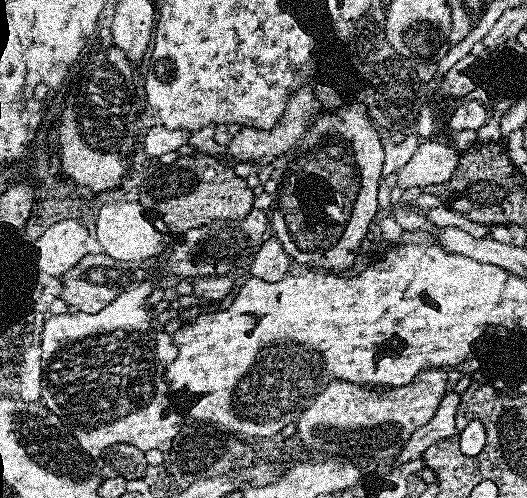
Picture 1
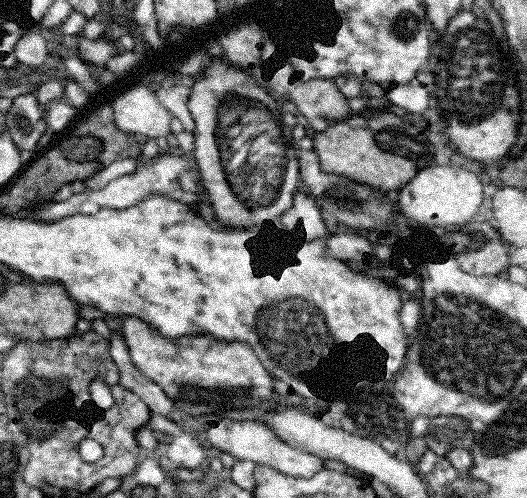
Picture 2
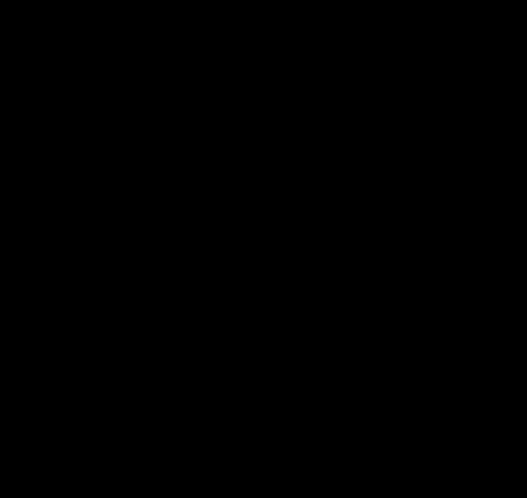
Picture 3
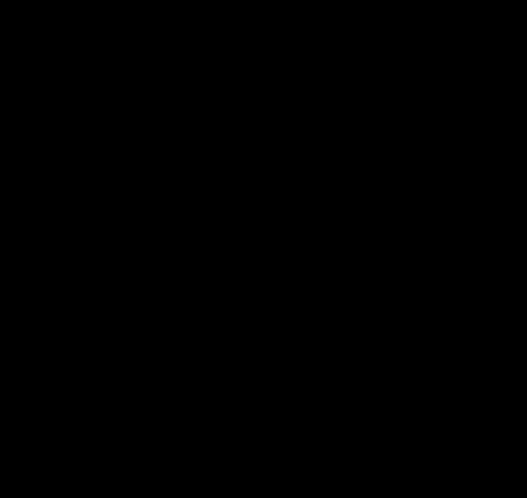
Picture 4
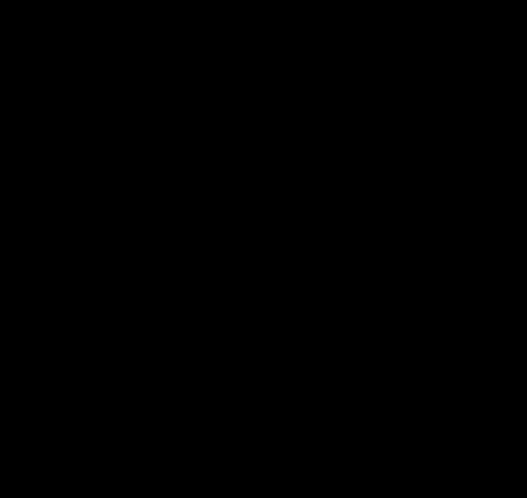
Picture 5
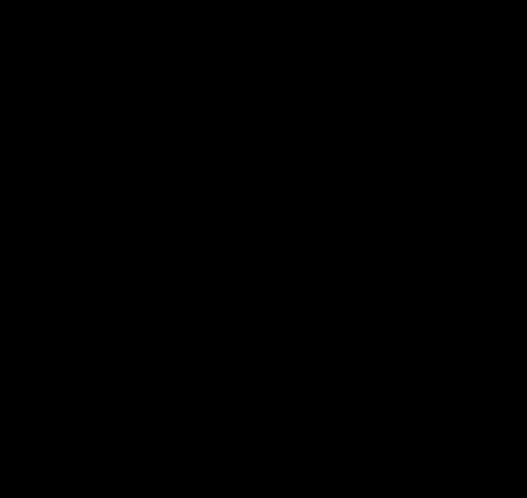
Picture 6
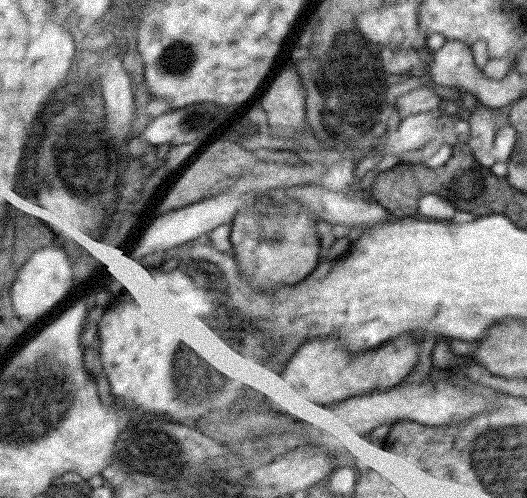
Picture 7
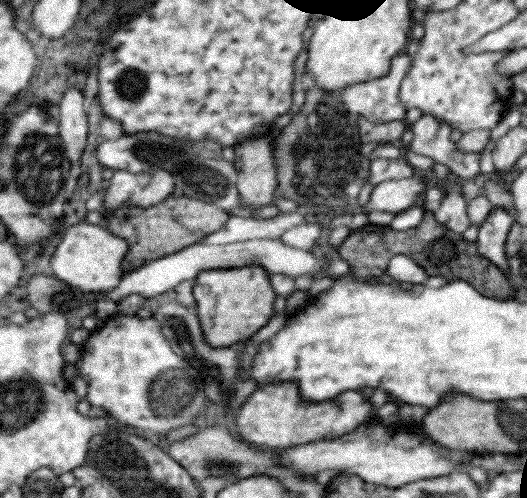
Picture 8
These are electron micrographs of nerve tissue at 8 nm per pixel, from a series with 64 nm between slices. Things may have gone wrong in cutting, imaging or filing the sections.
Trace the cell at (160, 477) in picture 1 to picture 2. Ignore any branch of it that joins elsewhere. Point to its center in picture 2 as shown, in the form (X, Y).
(413, 451)

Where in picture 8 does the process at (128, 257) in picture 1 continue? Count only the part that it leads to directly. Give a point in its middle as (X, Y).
(89, 258)

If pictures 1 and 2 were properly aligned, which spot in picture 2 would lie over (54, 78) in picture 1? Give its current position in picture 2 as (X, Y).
(522, 38)

